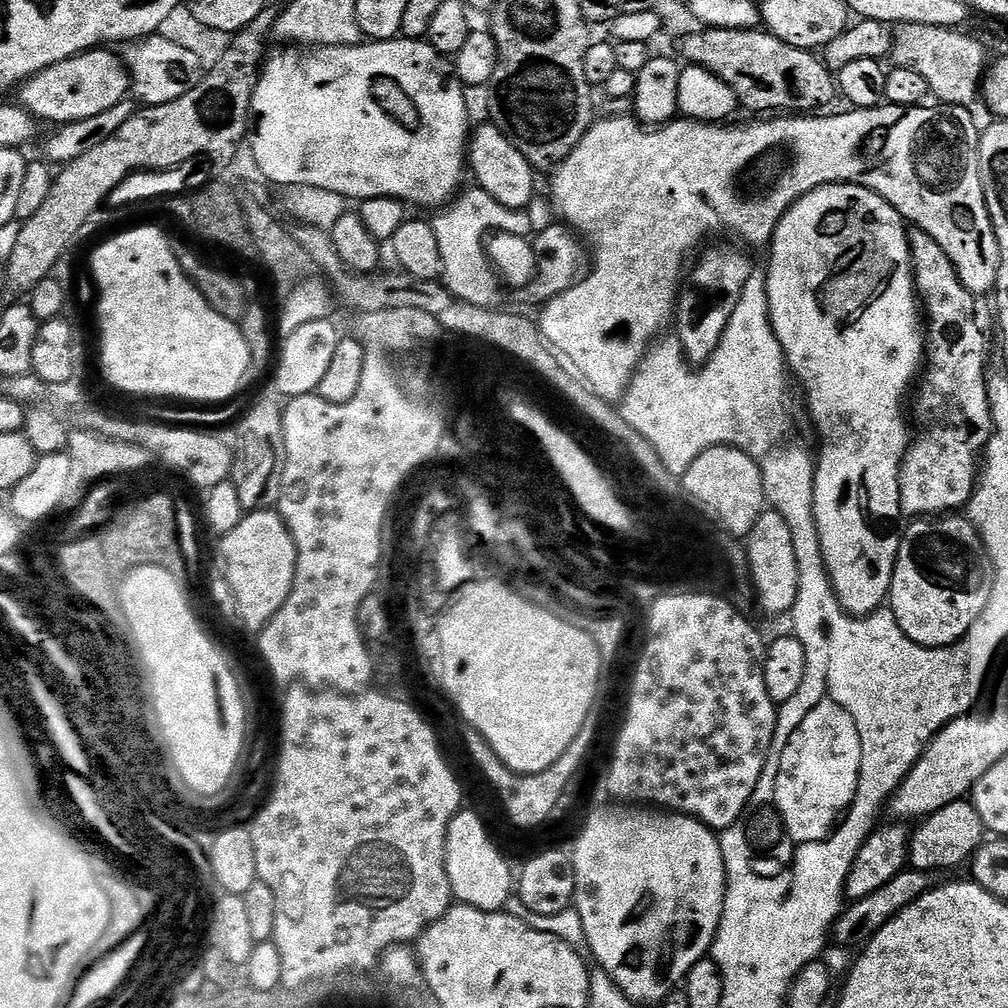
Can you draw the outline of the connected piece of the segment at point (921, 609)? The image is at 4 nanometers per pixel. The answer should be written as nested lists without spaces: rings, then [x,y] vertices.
[[[967,515],[926,516],[909,524],[900,537],[890,611],[906,638],[915,644],[947,648],[961,640],[986,610],[992,593],[992,560]]]

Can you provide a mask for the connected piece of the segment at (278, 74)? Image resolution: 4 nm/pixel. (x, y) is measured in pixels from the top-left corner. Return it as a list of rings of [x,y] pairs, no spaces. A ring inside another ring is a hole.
[[[397,38],[394,40],[373,40],[371,42],[361,42],[354,46],[326,46],[325,48],[314,48],[311,46],[305,47],[303,50],[288,50],[292,52],[280,52],[277,56],[269,55],[263,62],[262,71],[259,75],[257,88],[253,91],[252,107],[251,107],[251,121],[250,131],[247,133],[246,144],[247,147],[252,147],[251,158],[254,164],[260,168],[261,173],[265,175],[268,181],[273,185],[281,186],[286,184],[301,184],[302,186],[314,186],[319,190],[334,191],[336,194],[344,195],[349,201],[359,202],[362,200],[369,200],[370,198],[394,198],[395,200],[403,200],[405,205],[412,206],[417,204],[420,208],[434,208],[433,210],[440,210],[445,207],[461,191],[462,185],[460,183],[466,176],[466,153],[468,151],[470,139],[470,127],[468,128],[468,100],[464,97],[465,89],[462,87],[460,80],[456,77],[453,65],[449,63],[445,57],[437,54],[432,48],[432,45],[424,40],[405,40]]]

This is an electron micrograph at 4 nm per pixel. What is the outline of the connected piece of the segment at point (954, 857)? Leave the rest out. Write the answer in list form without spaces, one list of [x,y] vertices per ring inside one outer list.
[[[967,799],[950,802],[950,806],[942,806],[942,810],[923,817],[915,828],[908,842],[908,864],[915,871],[929,874],[935,874],[939,868],[967,865],[973,854],[986,840],[986,829],[982,818],[976,807]]]

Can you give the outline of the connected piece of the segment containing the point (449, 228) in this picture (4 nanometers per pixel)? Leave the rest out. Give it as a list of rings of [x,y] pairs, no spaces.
[[[479,186],[465,189],[459,193],[448,207],[439,211],[432,225],[437,235],[439,249],[442,253],[443,274],[441,283],[452,296],[467,304],[493,307],[498,301],[497,275],[486,257],[484,238],[490,231],[506,231],[522,238],[532,234],[530,218],[527,211],[508,209],[496,202],[490,194]]]

